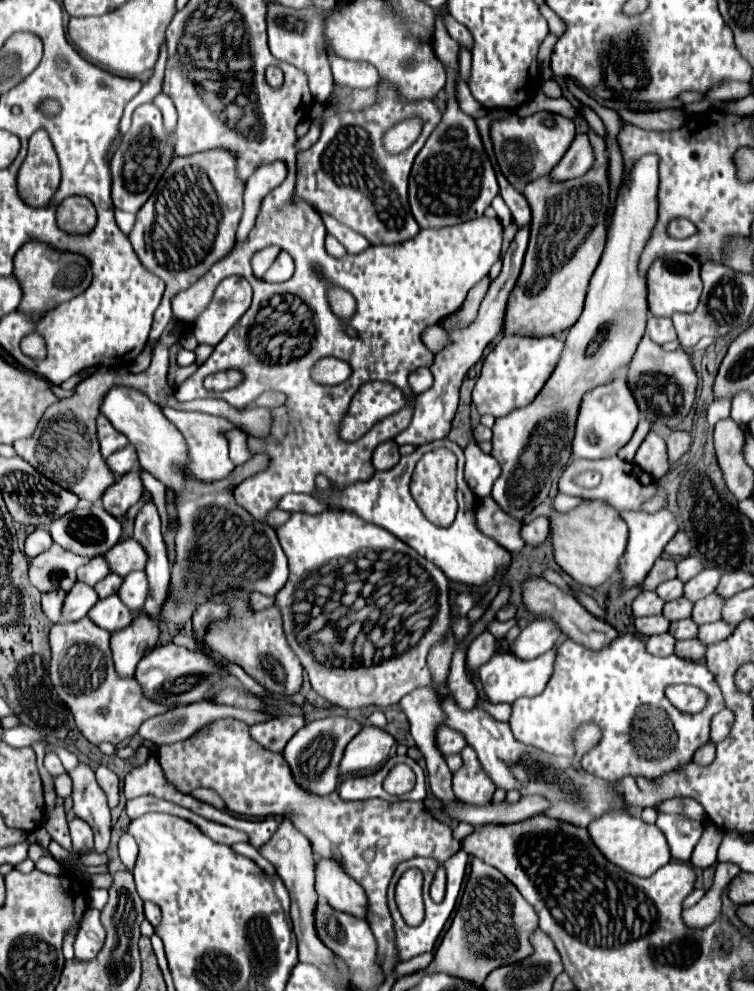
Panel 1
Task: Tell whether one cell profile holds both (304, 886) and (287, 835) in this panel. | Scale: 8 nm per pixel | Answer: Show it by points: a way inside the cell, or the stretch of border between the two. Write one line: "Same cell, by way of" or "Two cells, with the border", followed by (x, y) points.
Same cell, by way of (298, 846)

